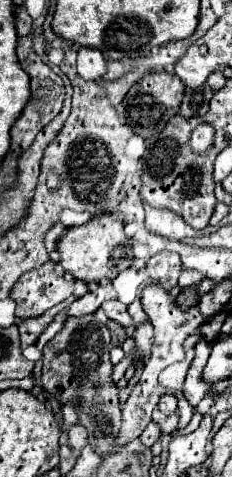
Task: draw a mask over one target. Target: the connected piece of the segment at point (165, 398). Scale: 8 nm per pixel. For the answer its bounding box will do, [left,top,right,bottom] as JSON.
[158,395,176,415]

